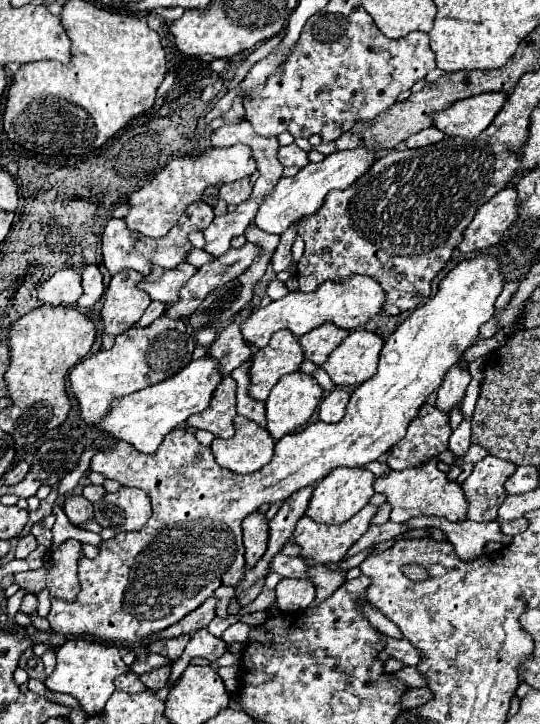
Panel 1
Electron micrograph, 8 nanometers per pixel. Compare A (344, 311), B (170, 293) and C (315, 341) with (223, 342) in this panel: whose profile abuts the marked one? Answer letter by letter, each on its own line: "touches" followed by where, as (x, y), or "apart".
A: touches (243, 334)
B: apart
C: apart

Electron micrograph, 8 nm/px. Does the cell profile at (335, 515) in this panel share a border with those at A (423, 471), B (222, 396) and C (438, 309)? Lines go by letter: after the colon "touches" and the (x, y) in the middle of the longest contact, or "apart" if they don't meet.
A: touches (373, 484)
B: apart
C: touches (338, 466)

